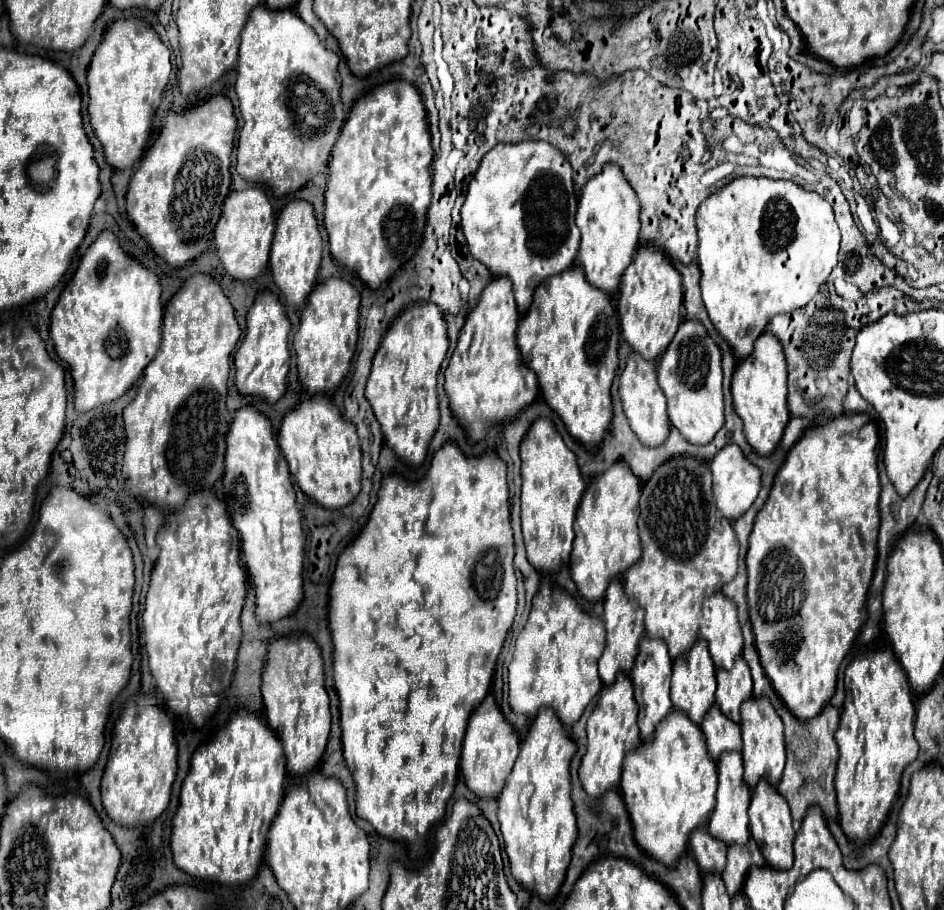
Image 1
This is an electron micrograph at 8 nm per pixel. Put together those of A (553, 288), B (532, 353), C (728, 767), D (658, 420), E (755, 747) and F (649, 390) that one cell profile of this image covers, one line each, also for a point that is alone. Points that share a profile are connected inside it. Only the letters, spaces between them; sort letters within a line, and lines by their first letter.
A B
C
D F
E

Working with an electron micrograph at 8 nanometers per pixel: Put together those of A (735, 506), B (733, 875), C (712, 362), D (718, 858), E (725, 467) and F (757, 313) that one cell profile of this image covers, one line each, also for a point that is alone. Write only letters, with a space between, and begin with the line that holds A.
A E
B
C
D
F

